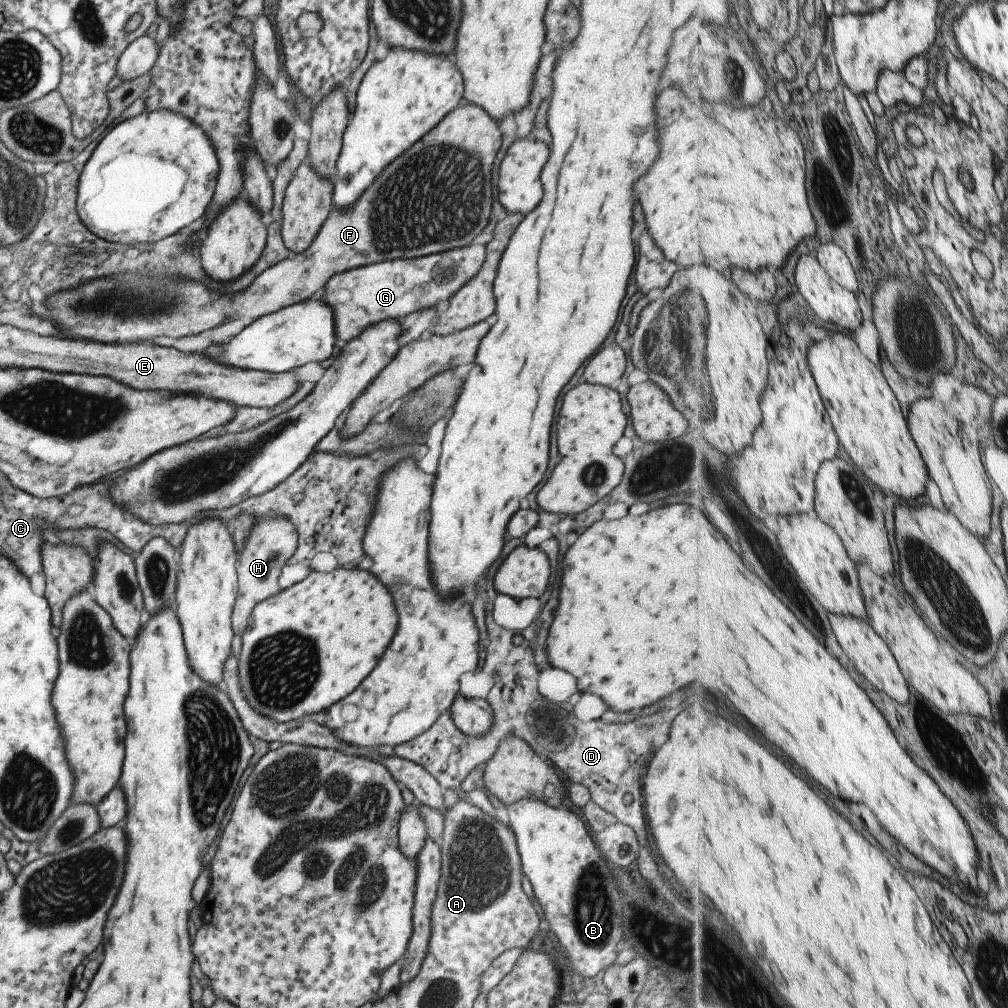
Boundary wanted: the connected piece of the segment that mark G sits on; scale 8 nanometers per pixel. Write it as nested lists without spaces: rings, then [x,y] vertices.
[[[469,244],[463,248],[429,254],[425,258],[415,256],[413,260],[403,258],[359,266],[331,276],[316,297],[329,306],[333,314],[335,340],[347,343],[369,324],[377,324],[385,318],[398,320],[401,316],[414,316],[417,310],[423,308],[442,308],[451,295],[475,276],[484,262],[485,254],[485,244]]]

